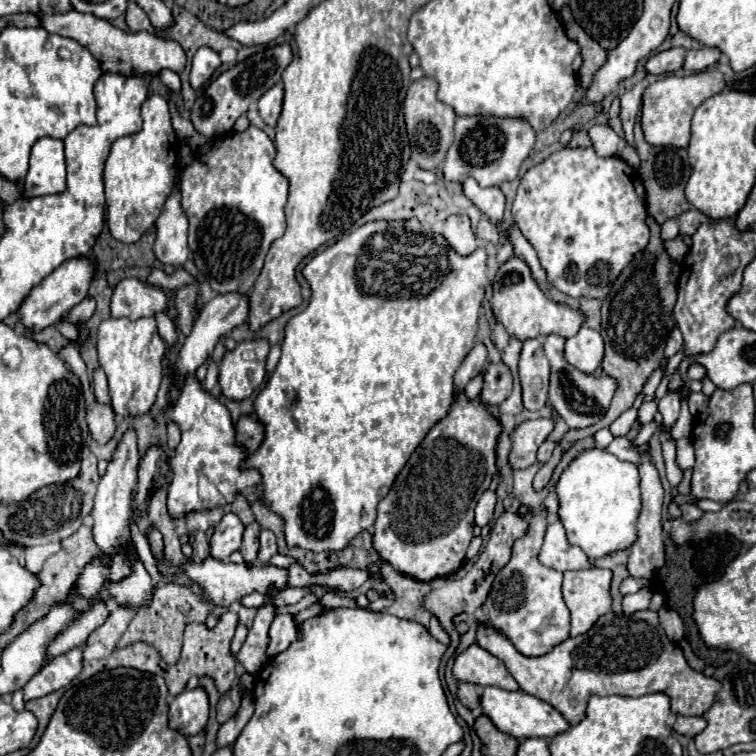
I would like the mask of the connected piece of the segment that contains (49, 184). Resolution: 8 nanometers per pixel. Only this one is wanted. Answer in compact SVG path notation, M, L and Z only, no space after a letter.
M44 137L34 143L22 189L24 197L54 195L66 189L64 143L60 139Z

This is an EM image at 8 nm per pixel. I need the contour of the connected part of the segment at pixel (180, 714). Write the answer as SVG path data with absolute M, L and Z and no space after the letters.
M196 687L176 695L170 703L168 721L170 729L182 733L184 737L200 733L208 721L208 695L204 689Z

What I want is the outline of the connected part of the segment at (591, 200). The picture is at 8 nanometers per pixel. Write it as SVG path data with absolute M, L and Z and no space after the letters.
M568 147L532 167L520 181L518 195L512 205L512 217L522 235L534 247L548 283L570 297L604 299L618 275L632 263L634 255L646 249L650 237L650 229L646 225L646 193L638 171L618 157L598 157L592 147Z

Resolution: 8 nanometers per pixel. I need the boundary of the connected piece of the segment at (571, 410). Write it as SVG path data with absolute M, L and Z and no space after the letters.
M548 335L544 339L544 351L546 351L546 357L552 367L548 401L554 405L554 409L560 413L560 417L572 429L584 429L584 427L598 423L598 419L602 419L606 409L610 407L618 381L610 375L588 375L588 373L580 373L576 367L572 367L564 359L564 339L558 335Z

